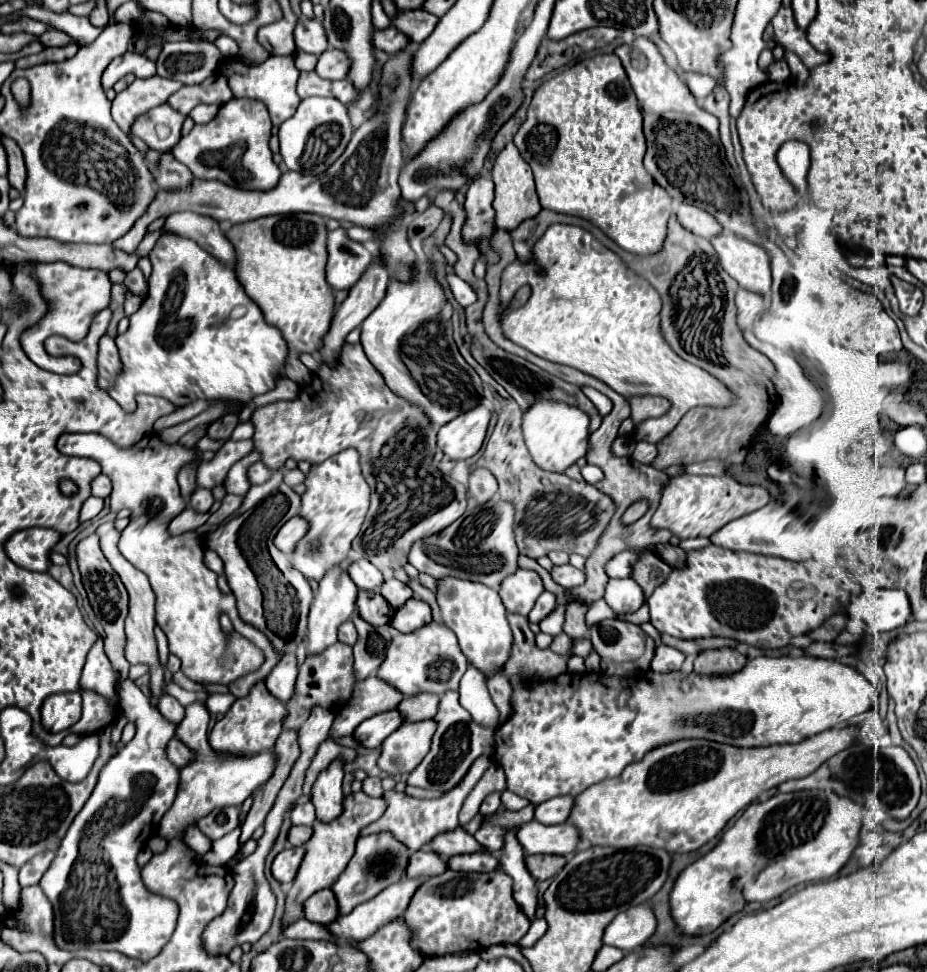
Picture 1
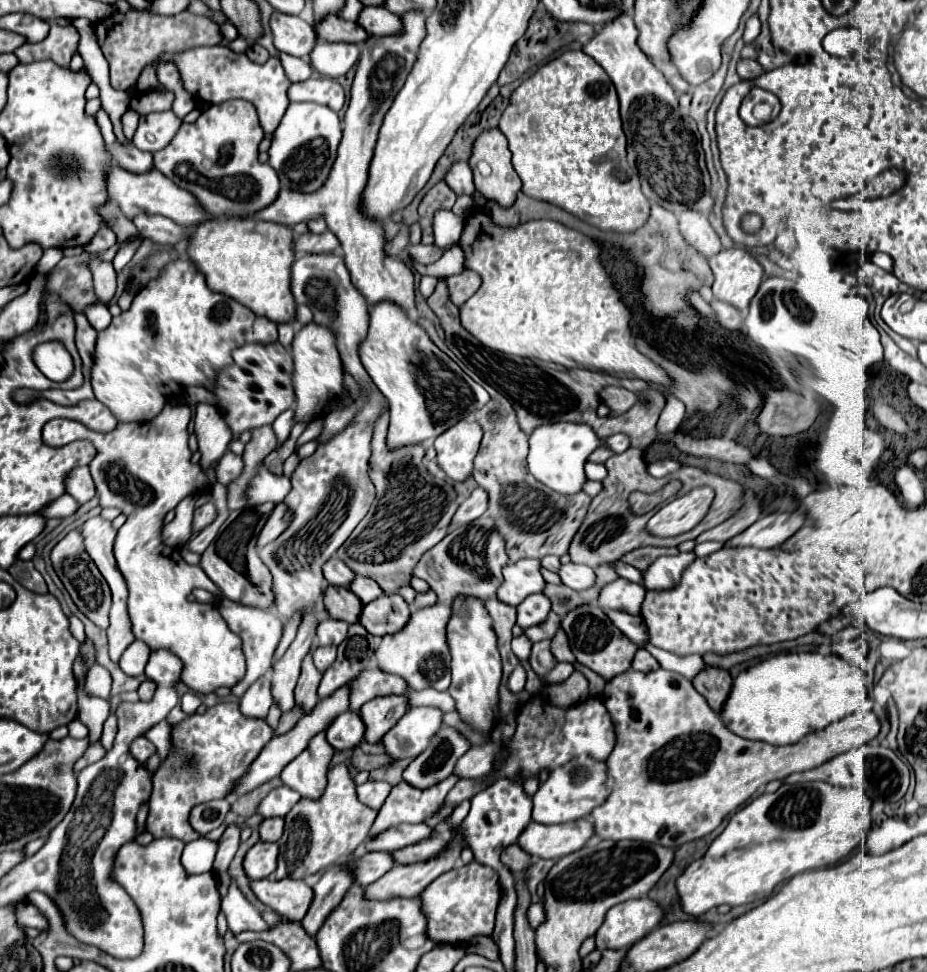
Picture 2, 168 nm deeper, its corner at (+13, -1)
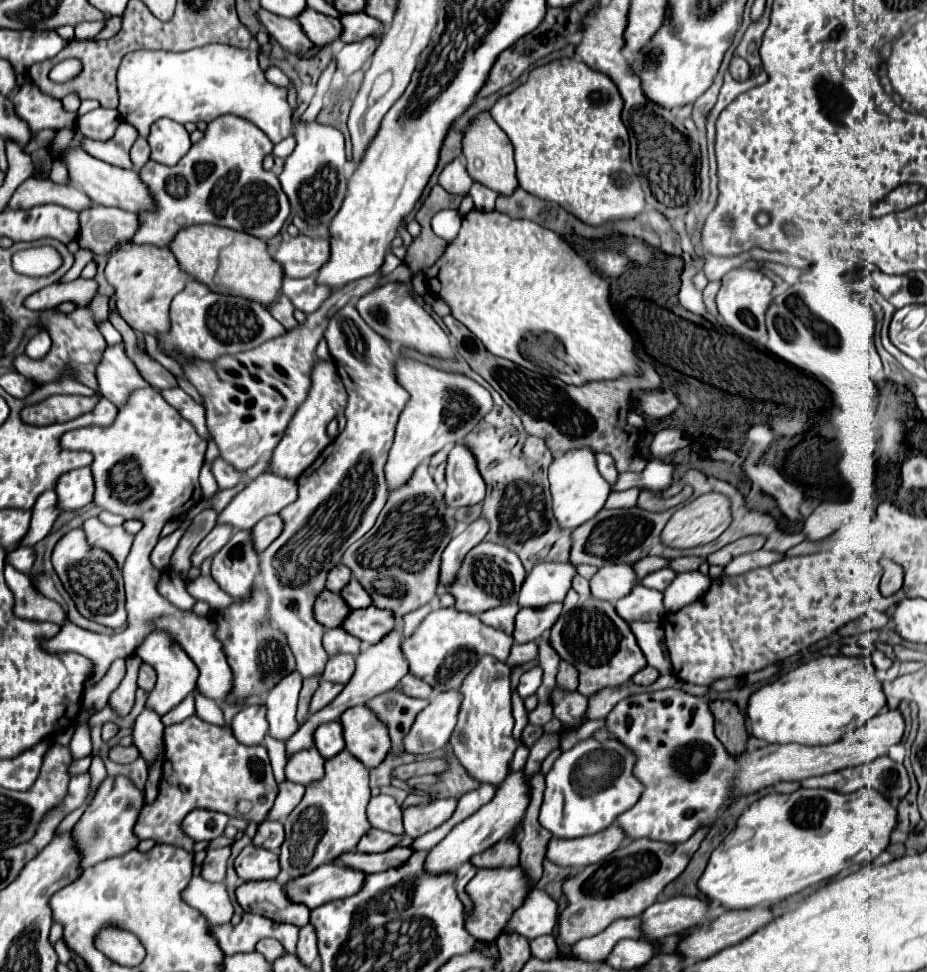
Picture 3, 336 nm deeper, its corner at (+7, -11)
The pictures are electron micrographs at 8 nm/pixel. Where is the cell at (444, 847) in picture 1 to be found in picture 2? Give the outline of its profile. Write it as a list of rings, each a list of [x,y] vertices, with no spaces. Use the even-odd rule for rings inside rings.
[[[422,823],[422,825],[396,825],[382,835],[366,841],[366,851],[396,851],[404,849],[406,845],[414,845],[418,841],[424,841],[426,837],[432,837],[434,827]]]

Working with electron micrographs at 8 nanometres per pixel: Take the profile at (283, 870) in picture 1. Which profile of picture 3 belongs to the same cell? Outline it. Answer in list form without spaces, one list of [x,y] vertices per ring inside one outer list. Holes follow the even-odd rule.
[[[246,845],[234,859],[234,871],[242,881],[276,879],[280,873],[278,855],[256,845]]]

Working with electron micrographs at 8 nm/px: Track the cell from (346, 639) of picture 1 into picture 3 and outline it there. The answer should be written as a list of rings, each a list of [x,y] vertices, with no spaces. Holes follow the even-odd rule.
[[[340,627],[336,629],[326,629],[324,633],[324,649],[326,653],[338,655],[338,653],[350,653],[350,655],[358,655],[362,649],[362,641],[356,639],[354,635],[348,635],[346,631],[342,631]]]

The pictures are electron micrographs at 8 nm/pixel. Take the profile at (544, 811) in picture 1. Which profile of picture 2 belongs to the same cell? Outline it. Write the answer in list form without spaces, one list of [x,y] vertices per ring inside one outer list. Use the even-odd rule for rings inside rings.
[[[590,757],[572,759],[570,763],[554,769],[534,795],[532,821],[554,825],[554,823],[566,823],[566,821],[586,817],[594,807],[604,803],[608,795],[604,781],[606,781],[606,763],[598,763]]]

